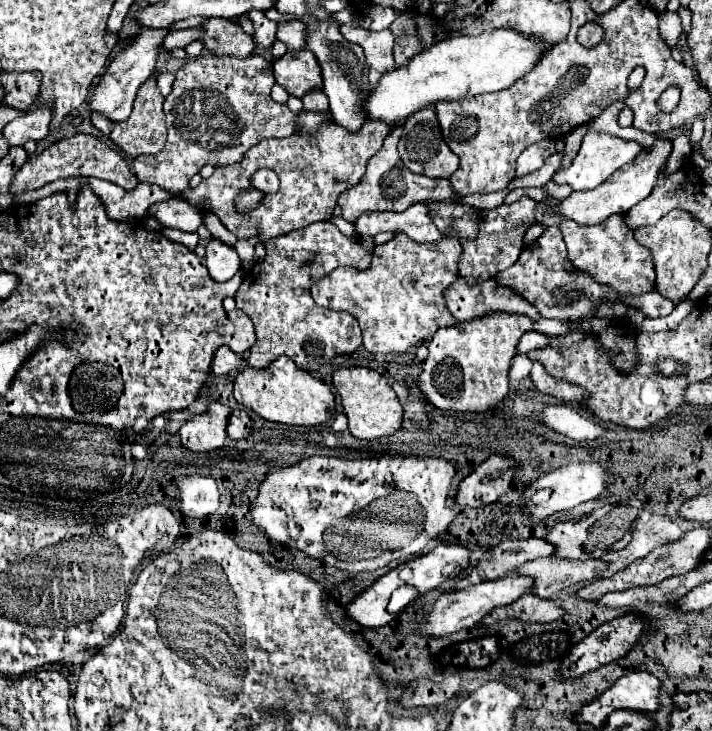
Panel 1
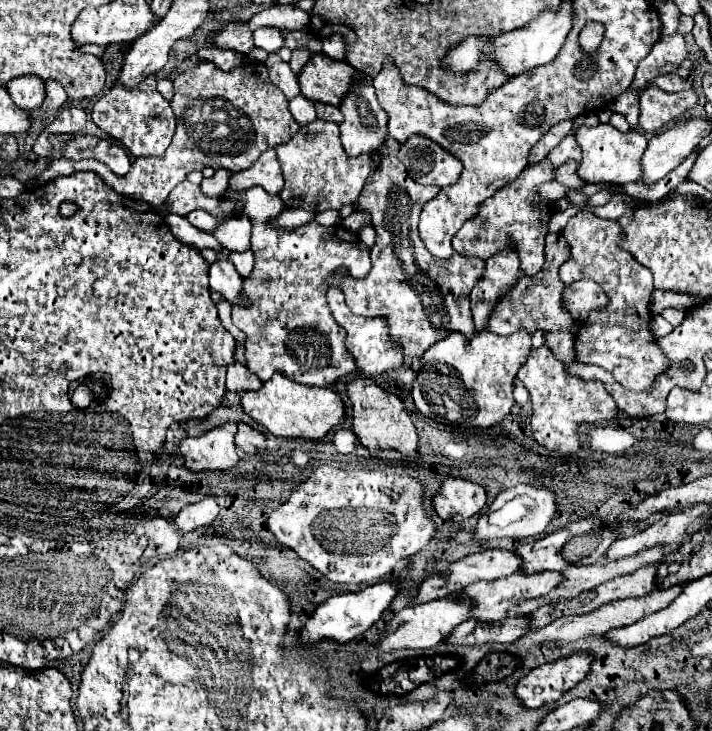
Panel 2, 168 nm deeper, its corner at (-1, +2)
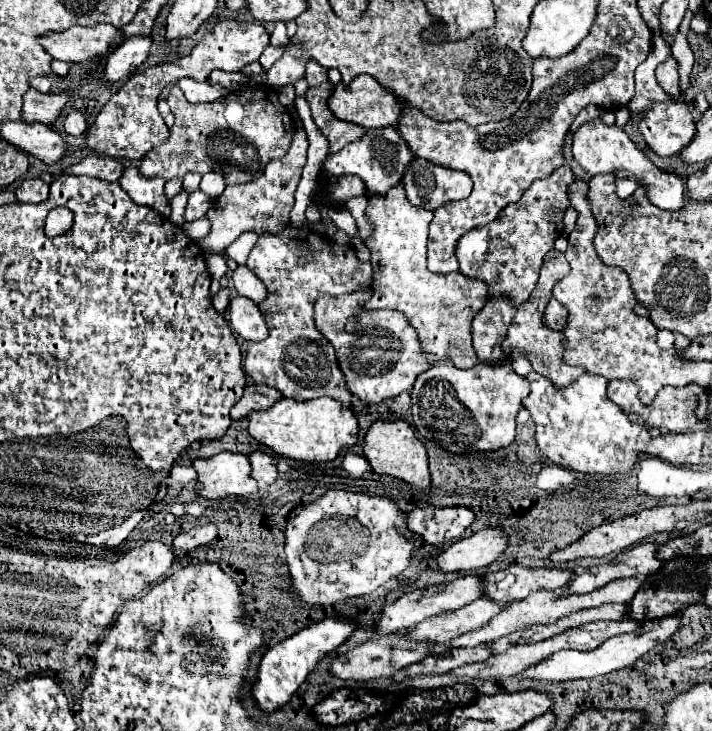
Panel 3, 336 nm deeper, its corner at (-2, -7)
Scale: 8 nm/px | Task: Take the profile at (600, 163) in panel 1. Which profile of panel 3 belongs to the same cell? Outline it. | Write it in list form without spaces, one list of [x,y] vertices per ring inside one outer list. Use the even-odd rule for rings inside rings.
[[[594,119],[592,123],[584,123],[572,139],[572,155],[580,163],[580,167],[588,175],[598,173],[614,173],[614,171],[626,171],[638,179],[638,183],[646,189],[648,199],[660,207],[660,209],[680,209],[684,205],[684,177],[672,171],[664,171],[656,167],[642,149],[634,145],[634,141],[616,125],[608,127],[600,119]]]

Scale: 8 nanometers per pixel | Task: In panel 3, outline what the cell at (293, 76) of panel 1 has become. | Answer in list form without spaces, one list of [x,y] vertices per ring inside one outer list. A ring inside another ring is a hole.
[[[358,75],[348,85],[344,85],[340,81],[332,87],[334,89],[332,89],[332,95],[328,99],[328,107],[338,119],[344,119],[344,121],[350,121],[350,123],[356,123],[356,125],[362,125],[362,127],[374,127],[374,129],[386,127],[386,125],[396,127],[396,123],[400,119],[400,107],[404,105],[404,101],[396,99],[390,91],[384,91],[374,77]]]

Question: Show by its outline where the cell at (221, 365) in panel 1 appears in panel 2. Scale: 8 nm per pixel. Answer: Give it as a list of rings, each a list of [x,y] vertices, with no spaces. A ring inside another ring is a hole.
[[[233,364],[227,368],[227,390],[231,392],[249,392],[249,390],[259,390],[263,382],[247,370],[243,364]]]

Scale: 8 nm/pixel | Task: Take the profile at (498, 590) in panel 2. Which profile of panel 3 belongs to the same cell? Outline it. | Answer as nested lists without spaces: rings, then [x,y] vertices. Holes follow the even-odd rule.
[[[480,597],[460,609],[442,611],[424,623],[418,623],[408,631],[410,639],[436,639],[440,643],[448,643],[464,633],[482,629],[494,615],[498,615],[508,603],[498,603],[488,597]]]

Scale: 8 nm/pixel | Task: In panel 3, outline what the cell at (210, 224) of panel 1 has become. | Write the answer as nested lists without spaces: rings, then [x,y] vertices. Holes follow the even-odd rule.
[[[238,265],[236,271],[232,273],[232,281],[234,281],[234,289],[244,295],[250,297],[254,303],[260,303],[266,295],[264,285],[260,283],[260,279],[246,267],[246,265]]]

